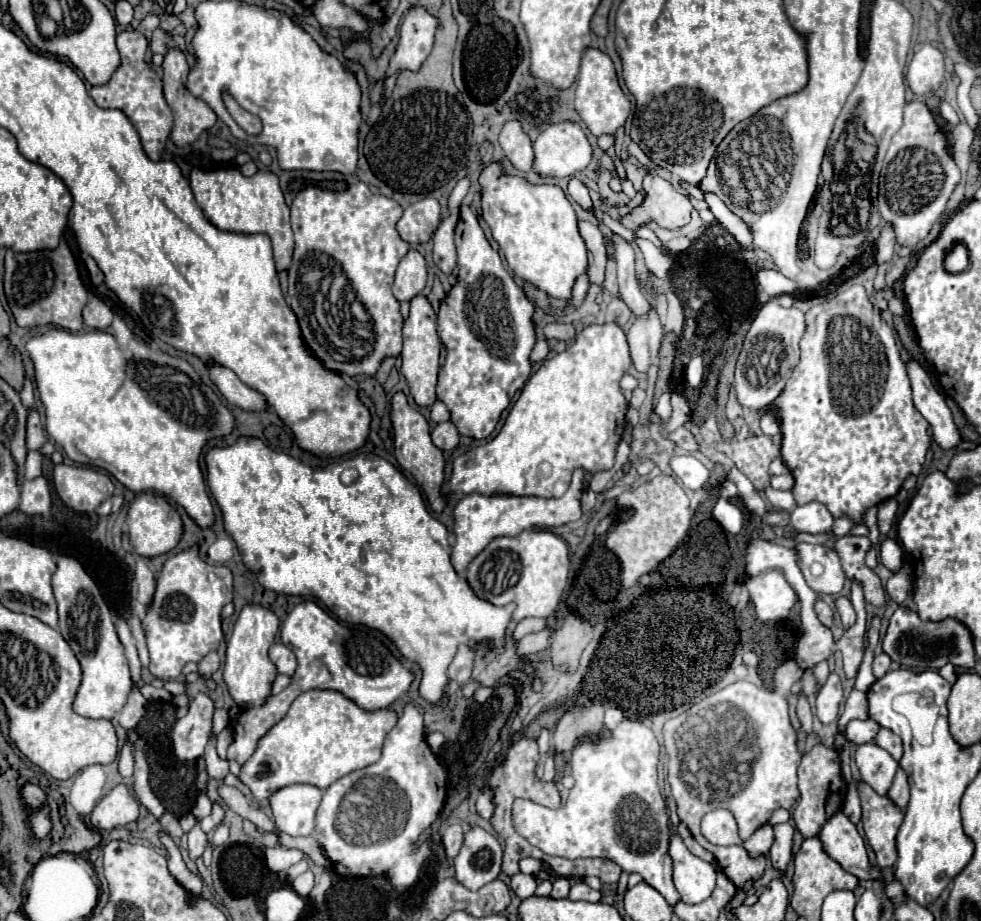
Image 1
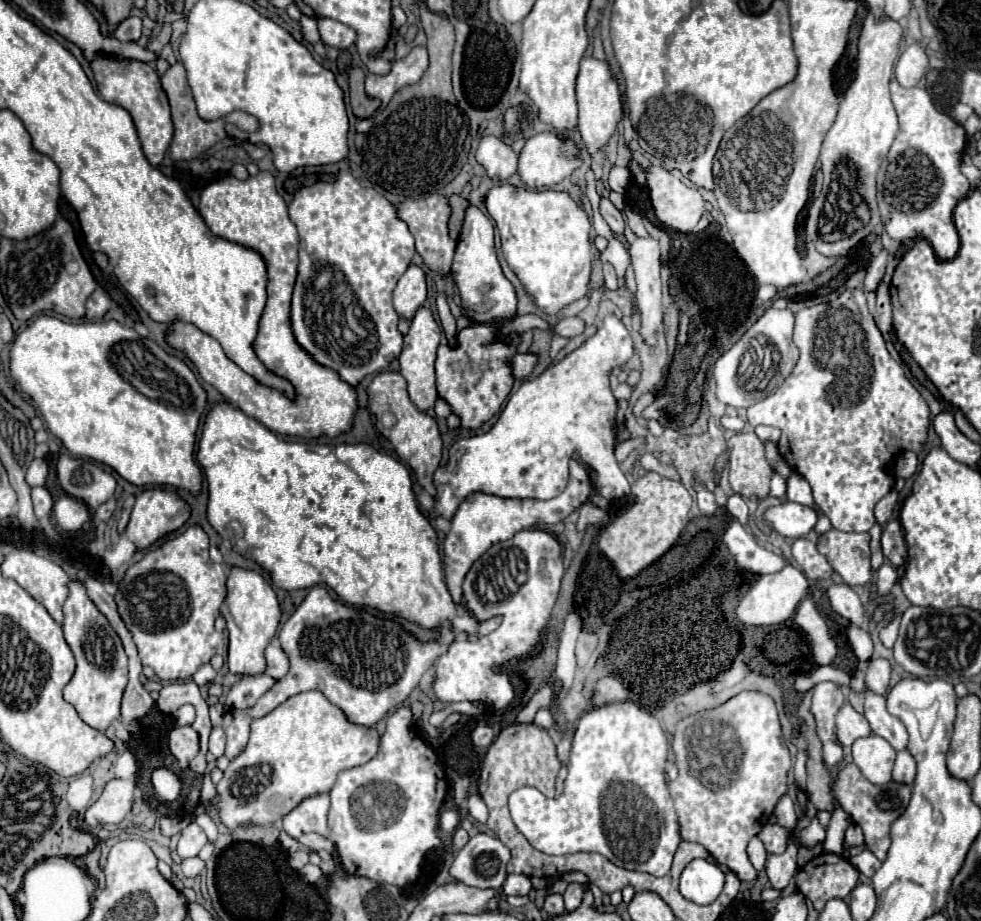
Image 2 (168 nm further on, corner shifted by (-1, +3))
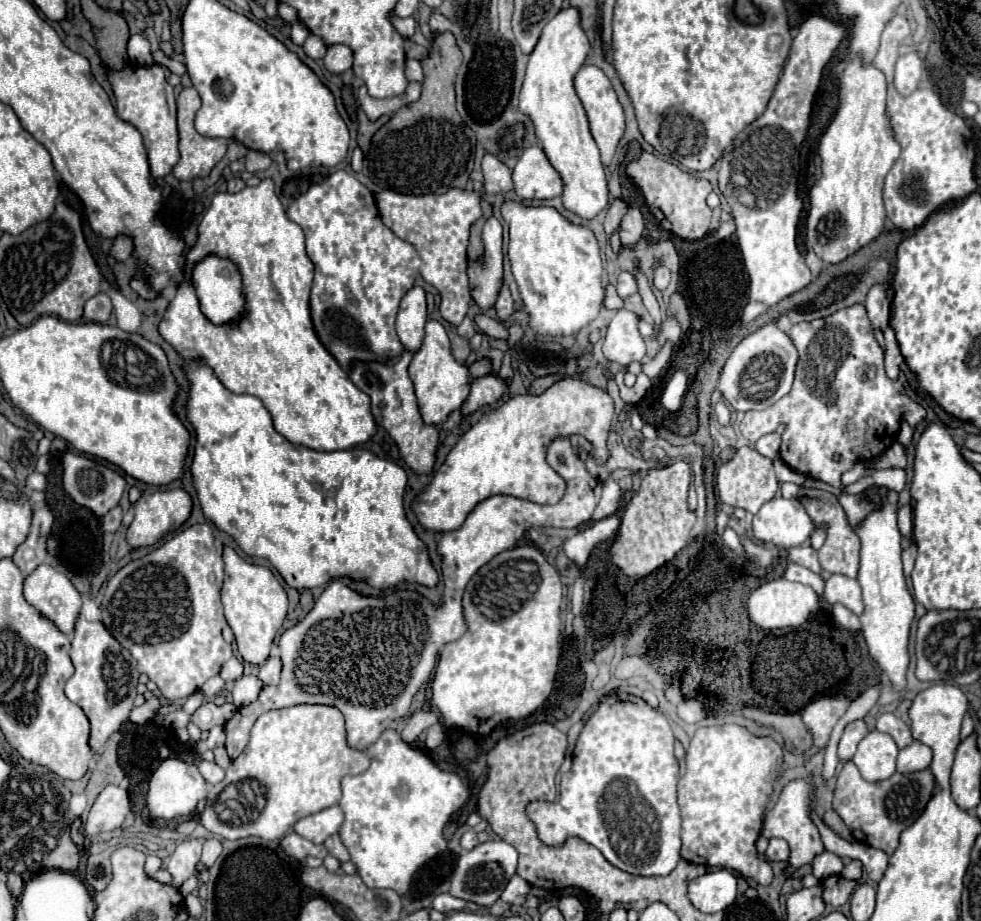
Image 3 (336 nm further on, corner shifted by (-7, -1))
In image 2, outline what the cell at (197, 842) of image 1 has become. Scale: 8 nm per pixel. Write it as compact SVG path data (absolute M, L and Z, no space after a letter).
M191 857L191 859L183 859L183 861L181 861L181 871L183 871L183 875L189 877L189 879L197 877L197 875L203 871L203 867L205 867L205 863L203 863L199 857Z

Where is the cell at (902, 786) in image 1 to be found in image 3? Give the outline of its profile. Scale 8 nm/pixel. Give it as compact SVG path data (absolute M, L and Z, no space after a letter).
M913 741L909 747L899 751L897 771L899 773L915 773L927 769L931 763L931 749L919 741Z

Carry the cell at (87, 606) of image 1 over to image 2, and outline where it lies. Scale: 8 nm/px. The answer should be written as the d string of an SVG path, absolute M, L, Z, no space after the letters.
M69 581L69 597L63 605L65 621L63 633L69 649L75 655L77 669L71 681L63 689L63 697L77 709L79 717L97 731L105 731L115 719L121 717L121 697L127 685L127 655L123 651L121 639L109 625L109 621L99 613L85 593L79 581Z

